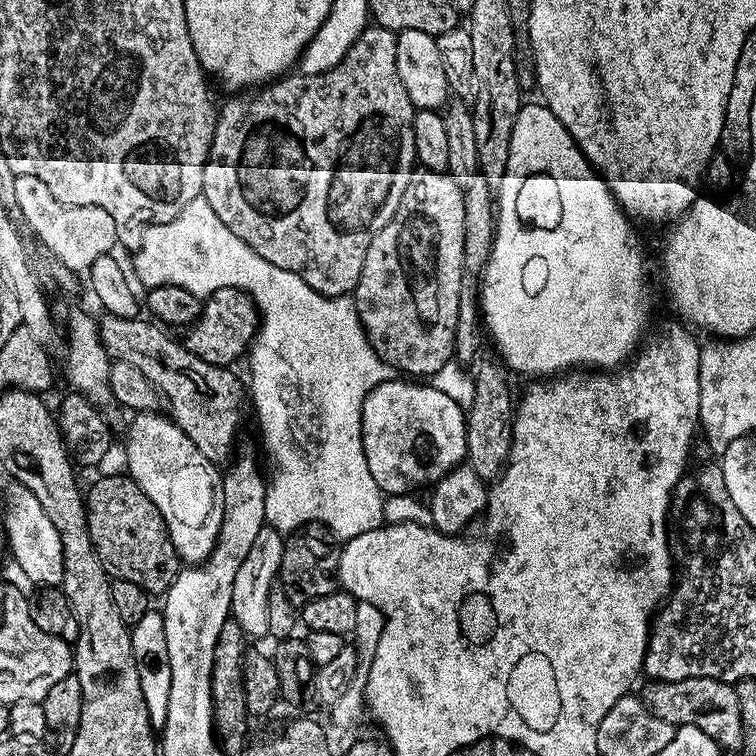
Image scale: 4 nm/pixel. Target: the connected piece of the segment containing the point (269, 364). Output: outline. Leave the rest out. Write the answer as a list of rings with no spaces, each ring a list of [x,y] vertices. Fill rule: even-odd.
[[[203,198],[189,202],[186,210],[182,210],[182,214],[178,214],[178,218],[165,224],[158,224],[155,228],[149,228],[144,233],[144,237],[140,239],[140,244],[135,248],[133,256],[136,257],[132,260],[133,269],[131,268],[131,271],[134,276],[134,271],[136,271],[137,277],[135,276],[135,279],[137,281],[140,279],[144,283],[145,289],[157,288],[158,286],[182,286],[182,290],[190,290],[190,294],[207,298],[223,288],[242,288],[252,297],[257,309],[262,313],[263,319],[258,325],[258,331],[250,345],[246,361],[248,360],[248,368],[252,371],[250,404],[251,407],[252,404],[256,407],[256,420],[260,423],[260,432],[264,435],[268,456],[272,459],[273,466],[276,467],[276,473],[272,478],[270,476],[270,483],[267,485],[265,494],[267,527],[275,528],[281,534],[291,534],[304,524],[322,524],[332,533],[333,537],[344,542],[358,538],[358,534],[366,534],[370,528],[381,527],[385,523],[383,504],[386,501],[386,496],[374,482],[374,474],[370,474],[370,466],[366,466],[366,454],[362,446],[362,406],[368,392],[374,390],[374,386],[378,386],[382,381],[389,379],[390,369],[386,361],[380,359],[370,346],[368,336],[356,313],[355,299],[351,295],[324,296],[318,290],[306,286],[306,282],[302,282],[302,278],[298,278],[298,274],[290,274],[290,270],[282,270],[282,266],[274,266],[270,262],[266,262],[266,258],[262,258],[262,254],[258,254],[250,246],[246,246],[246,242],[242,242],[242,238],[238,238],[238,234],[234,234],[234,230],[226,227],[226,222],[222,222],[222,218],[218,218],[218,214],[214,214],[214,210],[210,210],[210,202],[206,202]]]

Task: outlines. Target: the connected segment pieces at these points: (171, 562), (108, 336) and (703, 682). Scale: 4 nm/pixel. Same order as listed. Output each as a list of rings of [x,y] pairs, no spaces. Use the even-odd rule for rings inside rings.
[[[123,473],[98,479],[87,489],[85,508],[91,541],[108,576],[134,582],[151,595],[163,595],[176,578],[182,562],[176,555],[162,514],[136,481]]]
[[[101,315],[98,320],[100,341],[113,361],[130,362],[151,382],[172,407],[170,417],[201,450],[210,463],[220,466],[236,444],[236,431],[244,420],[246,392],[240,389],[233,369],[202,362],[175,335],[148,318],[118,318]],[[168,335],[168,336],[167,336]]]
[[[690,678],[676,683],[655,681],[647,683],[646,686],[640,693],[640,699],[652,716],[662,718],[676,728],[682,725],[696,725],[703,733],[714,738],[725,751],[737,751],[740,748],[741,715],[733,685],[712,678]]]

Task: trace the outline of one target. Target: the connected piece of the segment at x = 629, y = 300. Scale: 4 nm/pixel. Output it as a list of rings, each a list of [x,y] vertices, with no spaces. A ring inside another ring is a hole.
[[[525,103],[514,122],[514,134],[510,134],[510,158],[502,174],[502,182],[494,196],[496,213],[496,233],[492,239],[492,253],[484,267],[480,285],[480,310],[482,324],[492,335],[496,343],[499,359],[513,373],[521,372],[528,378],[555,378],[569,370],[616,370],[627,365],[635,357],[648,328],[648,319],[652,316],[652,304],[648,301],[648,288],[644,285],[644,256],[640,253],[640,240],[636,237],[633,221],[624,213],[624,209],[614,198],[614,194],[605,183],[604,177],[589,164],[582,150],[570,138],[566,126],[554,118],[547,104]]]

